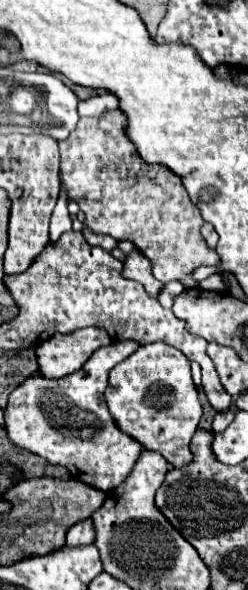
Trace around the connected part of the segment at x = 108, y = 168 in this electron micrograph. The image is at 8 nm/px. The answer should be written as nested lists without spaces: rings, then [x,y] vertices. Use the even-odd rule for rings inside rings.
[[[120,109],[106,111],[100,119],[82,117],[70,137],[66,141],[60,141],[60,181],[62,185],[66,185],[70,201],[76,201],[80,205],[80,211],[86,215],[86,225],[92,231],[110,235],[116,241],[130,241],[144,257],[148,257],[152,263],[152,275],[158,281],[180,281],[184,287],[199,285],[202,291],[227,292],[224,274],[221,272],[212,274],[200,283],[192,279],[194,269],[218,263],[216,251],[204,245],[204,237],[200,233],[204,219],[200,217],[200,211],[188,201],[188,193],[184,193],[180,177],[176,177],[170,169],[148,165],[140,161],[140,157],[136,157],[136,147],[122,133],[124,121],[126,117],[124,113],[120,113]]]

